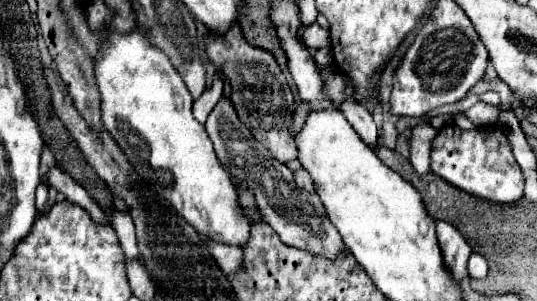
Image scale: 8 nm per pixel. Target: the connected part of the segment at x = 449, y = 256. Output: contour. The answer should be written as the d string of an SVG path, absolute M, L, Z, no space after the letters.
M436 222L436 232L444 266L452 274L452 280L460 282L464 276L468 276L468 258L472 254L472 248L462 238L462 234L448 222Z

